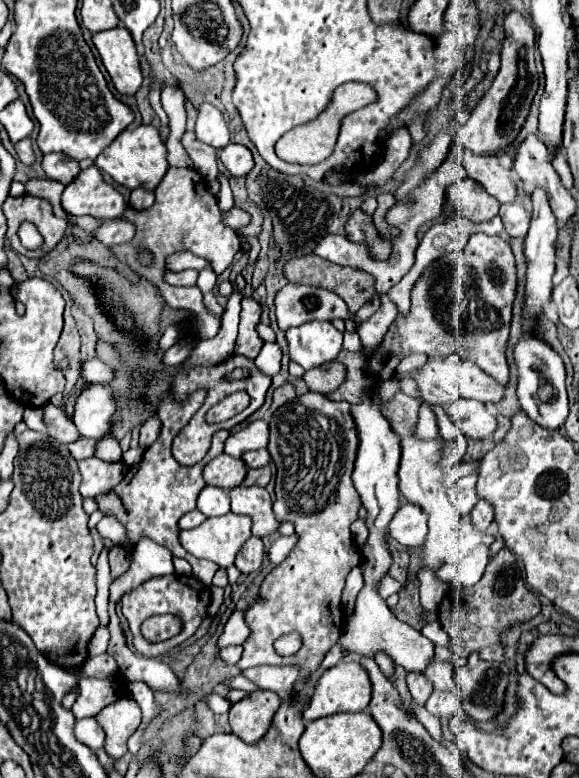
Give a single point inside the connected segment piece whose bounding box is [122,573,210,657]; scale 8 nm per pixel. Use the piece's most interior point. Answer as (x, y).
(182, 596)

